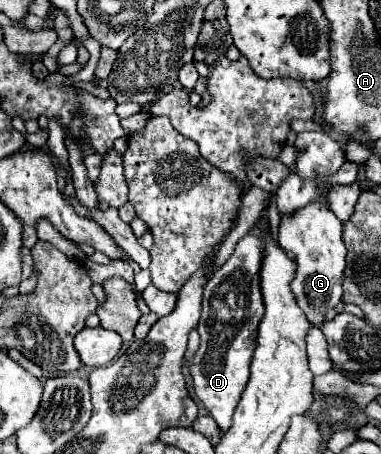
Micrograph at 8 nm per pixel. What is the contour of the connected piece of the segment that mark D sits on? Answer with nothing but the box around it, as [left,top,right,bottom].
[188,228,264,434]

